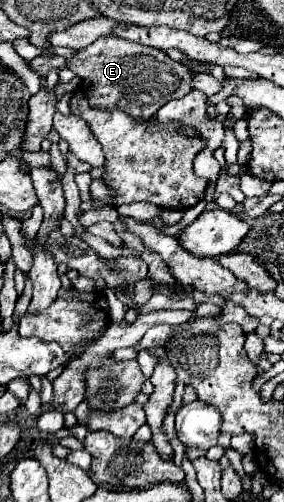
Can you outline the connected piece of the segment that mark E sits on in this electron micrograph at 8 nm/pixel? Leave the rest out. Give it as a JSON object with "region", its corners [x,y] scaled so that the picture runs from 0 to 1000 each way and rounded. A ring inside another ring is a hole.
{"region":[[[415,72],[345,76],[296,100],[275,100],[246,120],[239,135],[289,159],[296,191],[324,215],[352,219],[430,219],[479,243],[528,239],[563,211],[599,199],[641,195],[676,179],[676,135],[599,120],[585,104],[542,100]]]}

